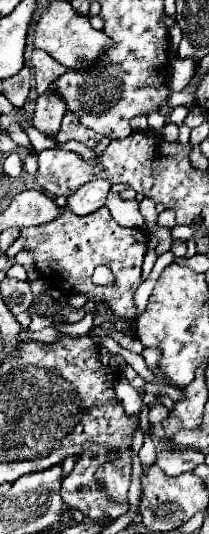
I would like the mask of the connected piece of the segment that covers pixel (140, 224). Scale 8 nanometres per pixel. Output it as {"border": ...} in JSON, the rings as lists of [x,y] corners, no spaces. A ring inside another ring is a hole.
{"border":[[[108,194],[106,206],[112,218],[124,228],[144,228],[144,216],[138,210],[138,200],[122,200],[118,194]]]}

